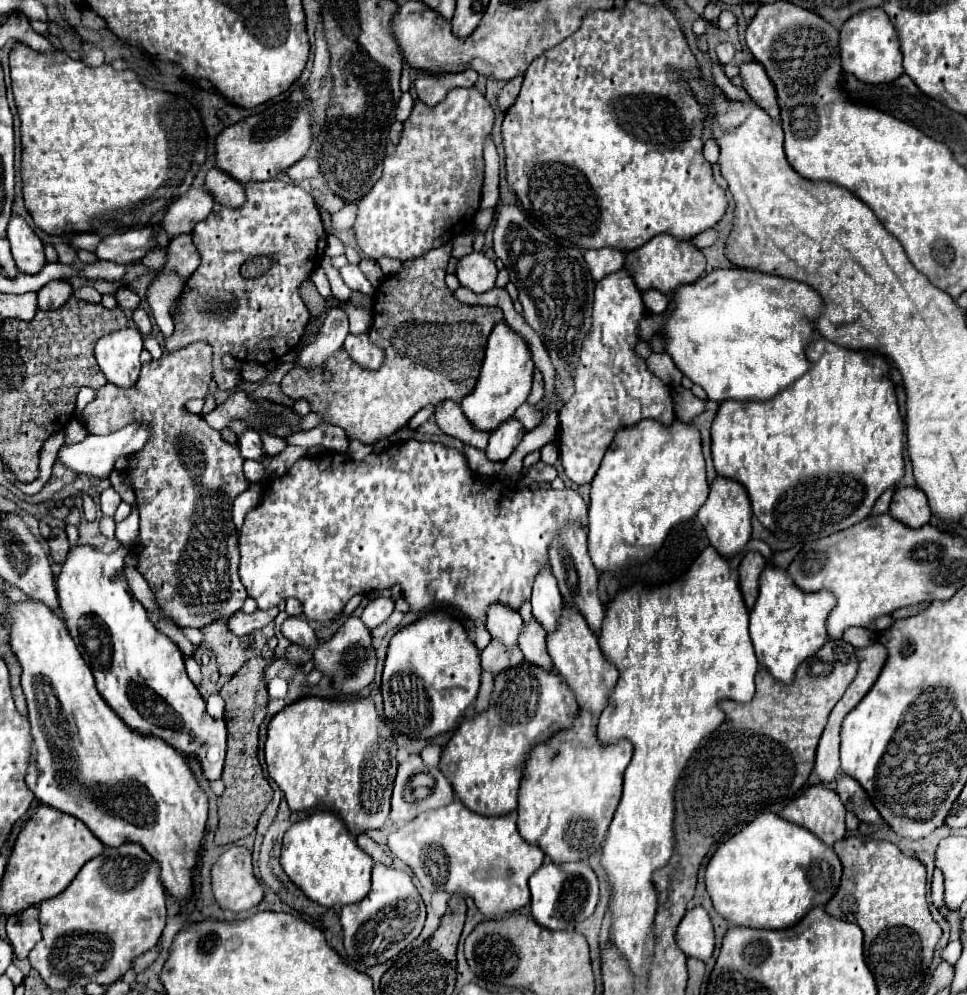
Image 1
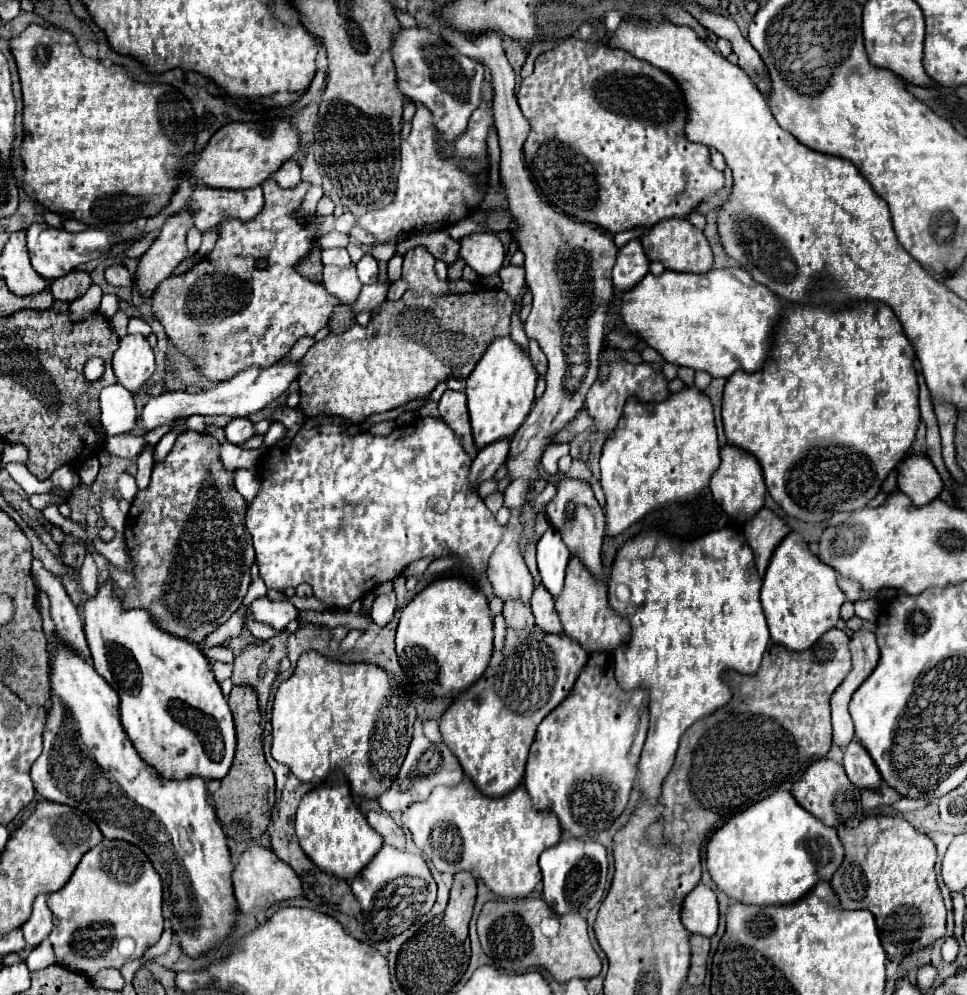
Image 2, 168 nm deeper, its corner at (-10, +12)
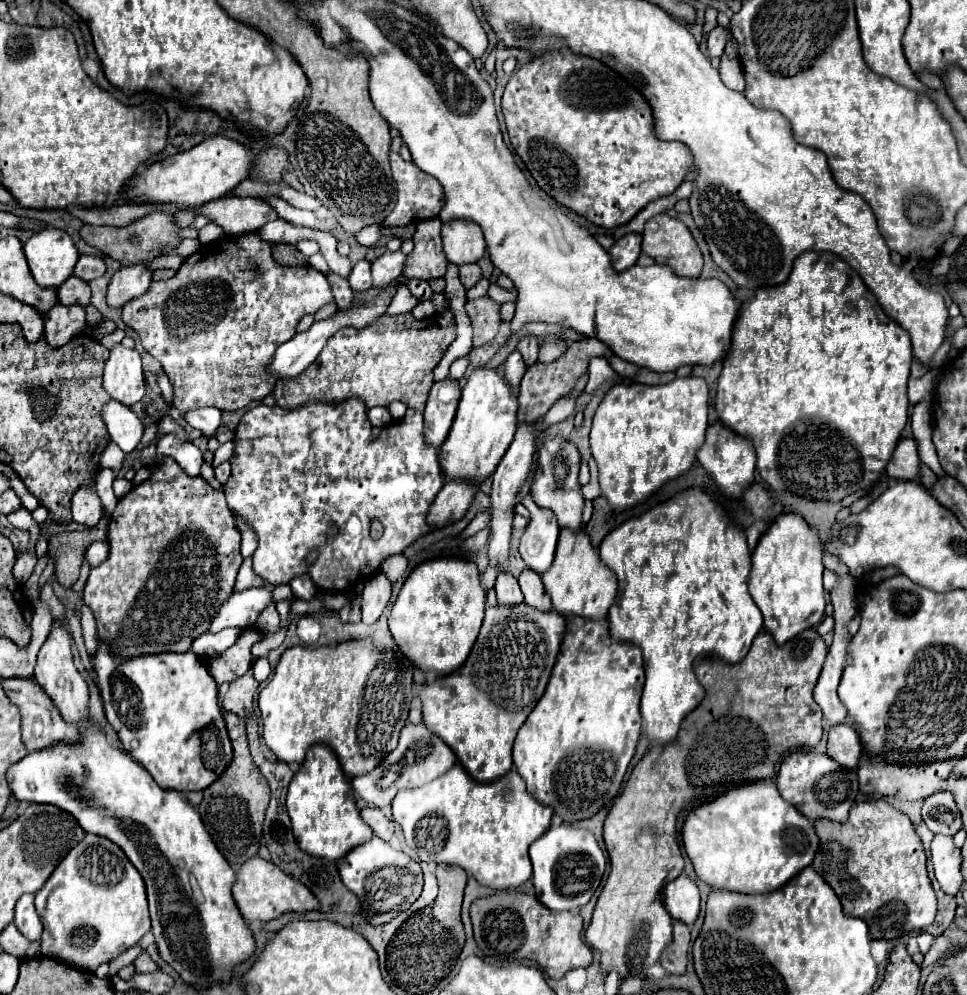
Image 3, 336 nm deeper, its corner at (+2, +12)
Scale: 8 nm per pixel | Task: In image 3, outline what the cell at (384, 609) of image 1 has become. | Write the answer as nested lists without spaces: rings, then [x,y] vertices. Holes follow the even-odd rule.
[[[384,573],[374,575],[362,589],[362,623],[372,625],[386,609],[390,601],[392,585]]]

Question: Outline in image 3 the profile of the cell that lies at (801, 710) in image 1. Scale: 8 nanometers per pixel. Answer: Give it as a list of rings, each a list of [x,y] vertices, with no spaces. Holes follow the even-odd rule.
[[[806,629],[802,631],[800,635],[796,635],[794,639],[790,639],[788,643],[784,643],[782,647],[778,647],[774,643],[774,639],[768,635],[768,633],[760,633],[754,643],[752,643],[752,649],[748,651],[746,659],[740,661],[740,663],[734,663],[734,665],[728,665],[728,663],[722,663],[714,657],[708,657],[704,661],[700,661],[696,665],[696,673],[700,673],[700,683],[704,685],[706,689],[706,697],[702,699],[702,703],[698,705],[698,709],[730,709],[730,727],[728,727],[728,717],[720,715],[712,715],[712,711],[692,711],[684,721],[682,721],[682,727],[680,727],[680,739],[676,737],[672,743],[668,743],[664,749],[660,749],[658,757],[654,757],[654,761],[646,761],[646,755],[642,757],[642,761],[634,767],[622,795],[614,801],[606,821],[604,821],[604,843],[606,843],[606,851],[610,855],[610,875],[606,879],[606,885],[598,897],[598,903],[596,903],[596,909],[594,909],[594,915],[592,915],[592,921],[584,933],[586,937],[586,943],[592,947],[592,949],[598,949],[600,953],[600,971],[602,973],[612,973],[616,971],[620,975],[620,979],[626,979],[626,977],[642,977],[642,971],[650,969],[652,967],[652,957],[660,957],[656,955],[656,949],[652,949],[652,929],[672,929],[672,917],[668,915],[668,911],[664,909],[662,905],[662,889],[668,881],[674,881],[682,871],[684,871],[684,859],[682,859],[682,853],[680,853],[680,847],[676,843],[676,823],[678,823],[678,817],[684,809],[694,809],[696,805],[706,805],[710,801],[714,801],[716,797],[720,797],[722,793],[730,791],[732,787],[740,787],[740,785],[746,785],[746,783],[756,783],[760,779],[772,779],[774,773],[776,773],[776,763],[778,759],[788,753],[788,751],[794,751],[794,749],[802,749],[802,747],[816,747],[820,743],[820,737],[822,737],[822,711],[820,707],[816,705],[814,697],[812,697],[812,691],[814,691],[814,685],[822,673],[822,665],[824,665],[824,659],[826,659],[826,653],[828,653],[828,647],[826,643],[822,641],[822,637],[818,635],[816,629]]]

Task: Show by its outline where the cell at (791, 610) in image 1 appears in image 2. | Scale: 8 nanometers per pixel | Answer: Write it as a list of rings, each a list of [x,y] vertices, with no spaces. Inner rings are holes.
[[[788,533],[776,547],[762,585],[762,607],[774,643],[790,651],[804,651],[814,645],[824,631],[836,627],[840,607],[846,601],[836,583],[836,571],[822,563],[804,541],[802,533]]]

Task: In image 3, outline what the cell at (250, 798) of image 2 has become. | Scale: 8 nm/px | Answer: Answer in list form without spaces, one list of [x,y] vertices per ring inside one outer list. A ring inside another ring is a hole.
[[[224,711],[224,719],[226,719],[230,741],[232,741],[234,757],[232,757],[232,763],[226,767],[226,771],[210,787],[204,789],[204,799],[198,809],[216,847],[230,861],[232,869],[238,869],[244,861],[248,861],[250,857],[258,853],[262,821],[270,801],[270,787],[250,757],[244,721],[228,711]]]

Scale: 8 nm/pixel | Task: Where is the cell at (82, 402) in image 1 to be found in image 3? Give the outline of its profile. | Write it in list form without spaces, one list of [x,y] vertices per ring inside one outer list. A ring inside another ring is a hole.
[[[116,343],[104,367],[104,389],[110,397],[132,405],[144,397],[144,373],[140,353]]]

